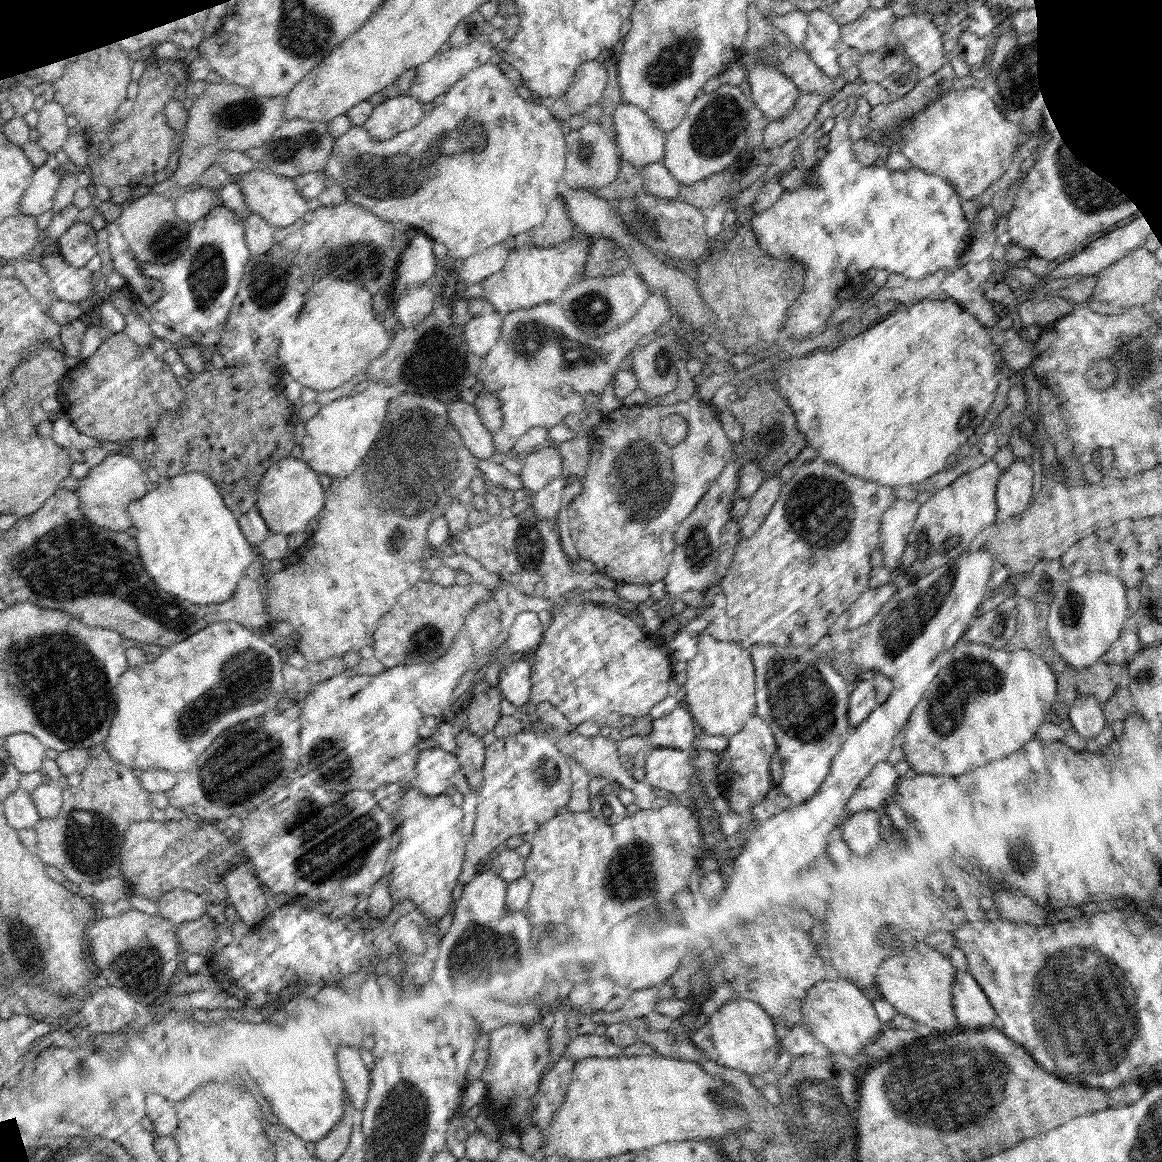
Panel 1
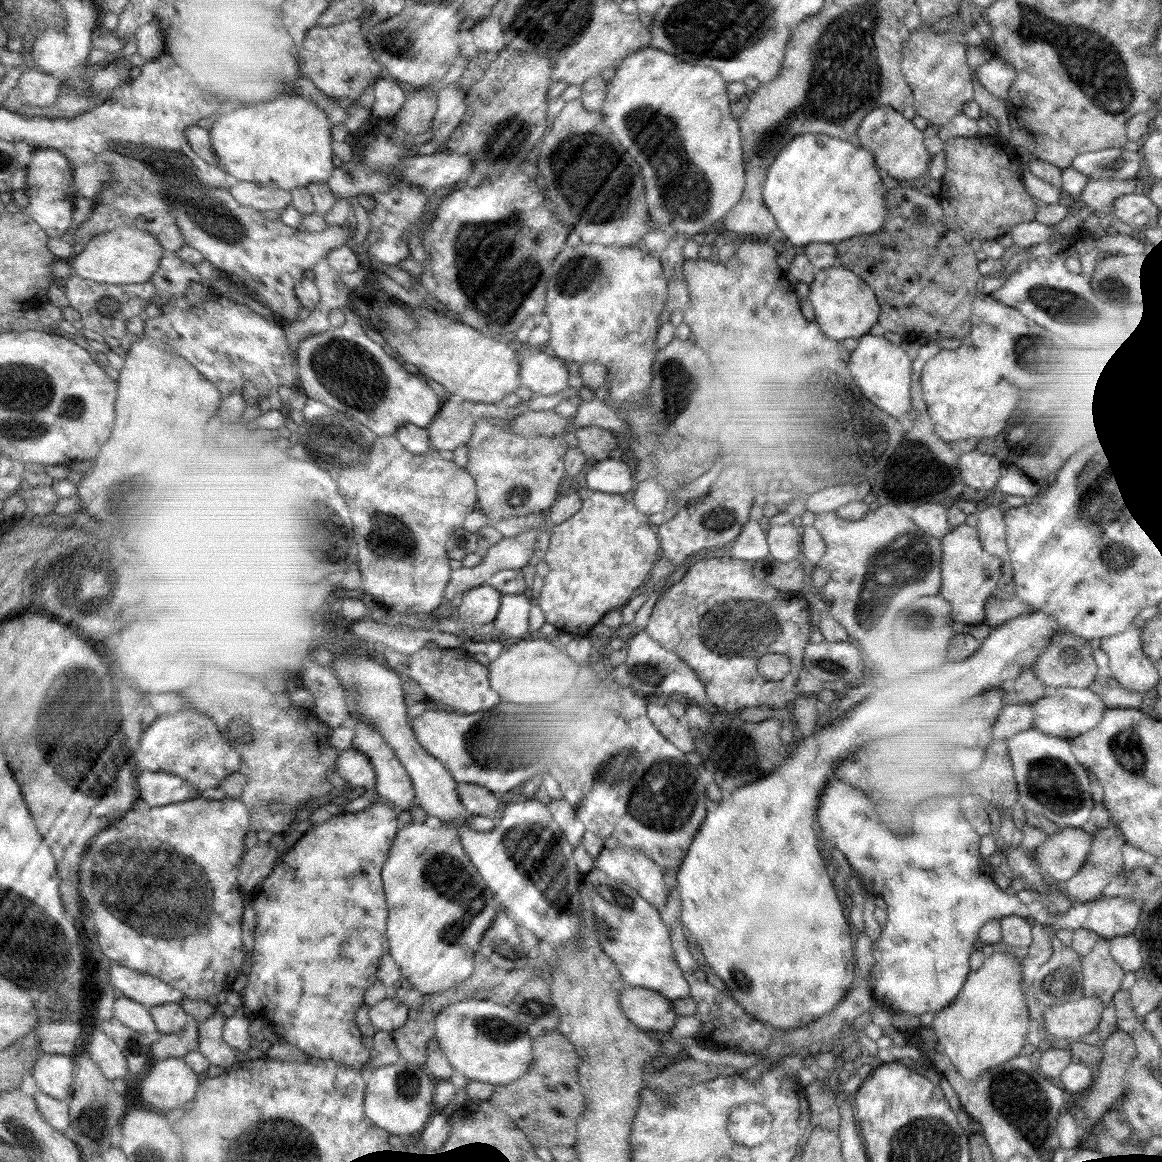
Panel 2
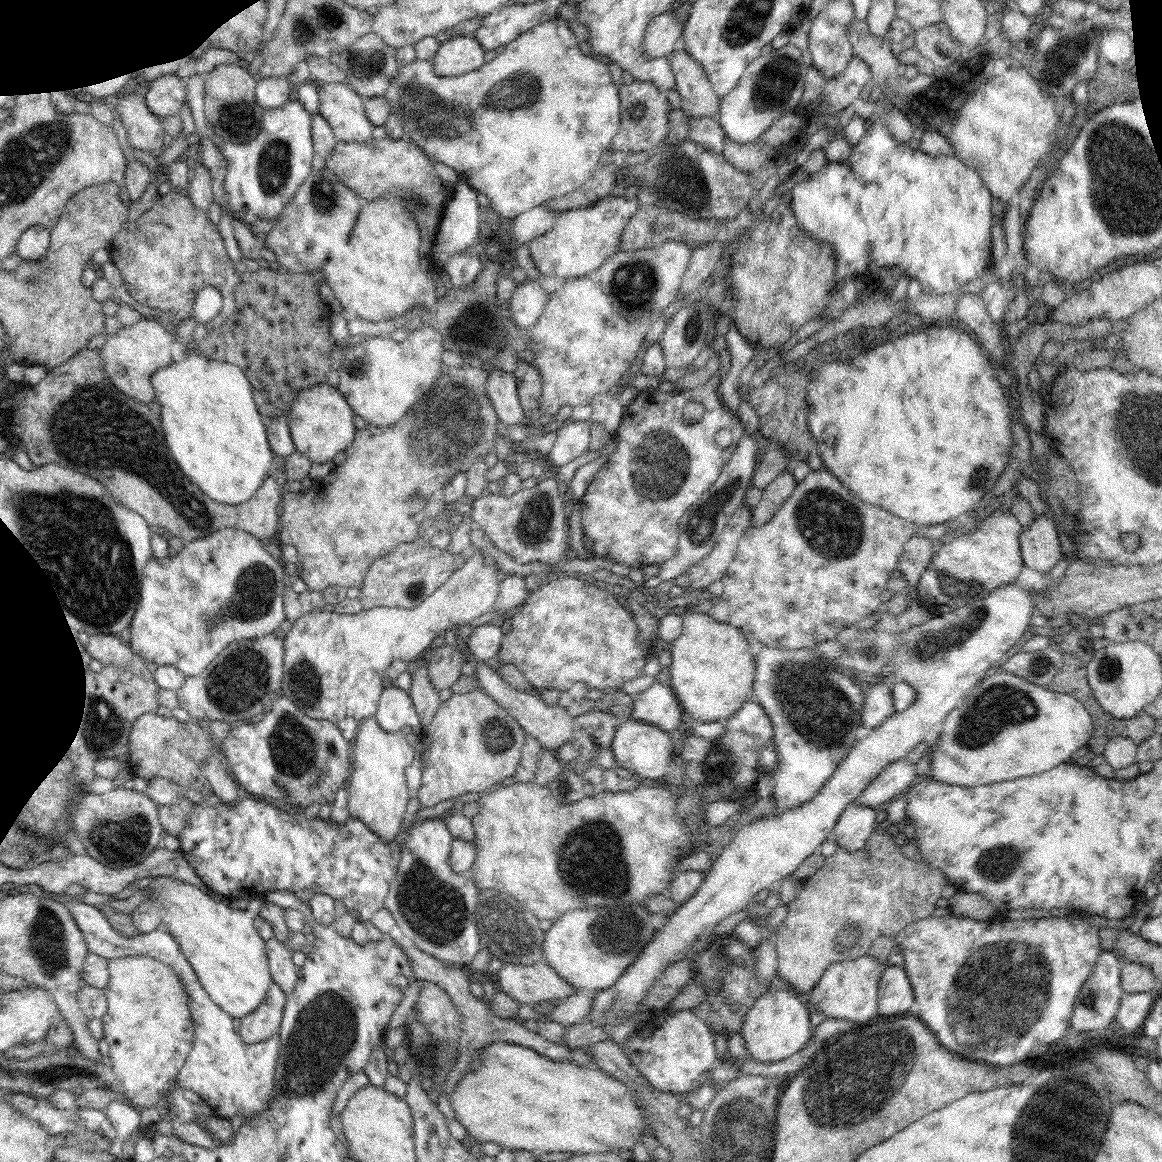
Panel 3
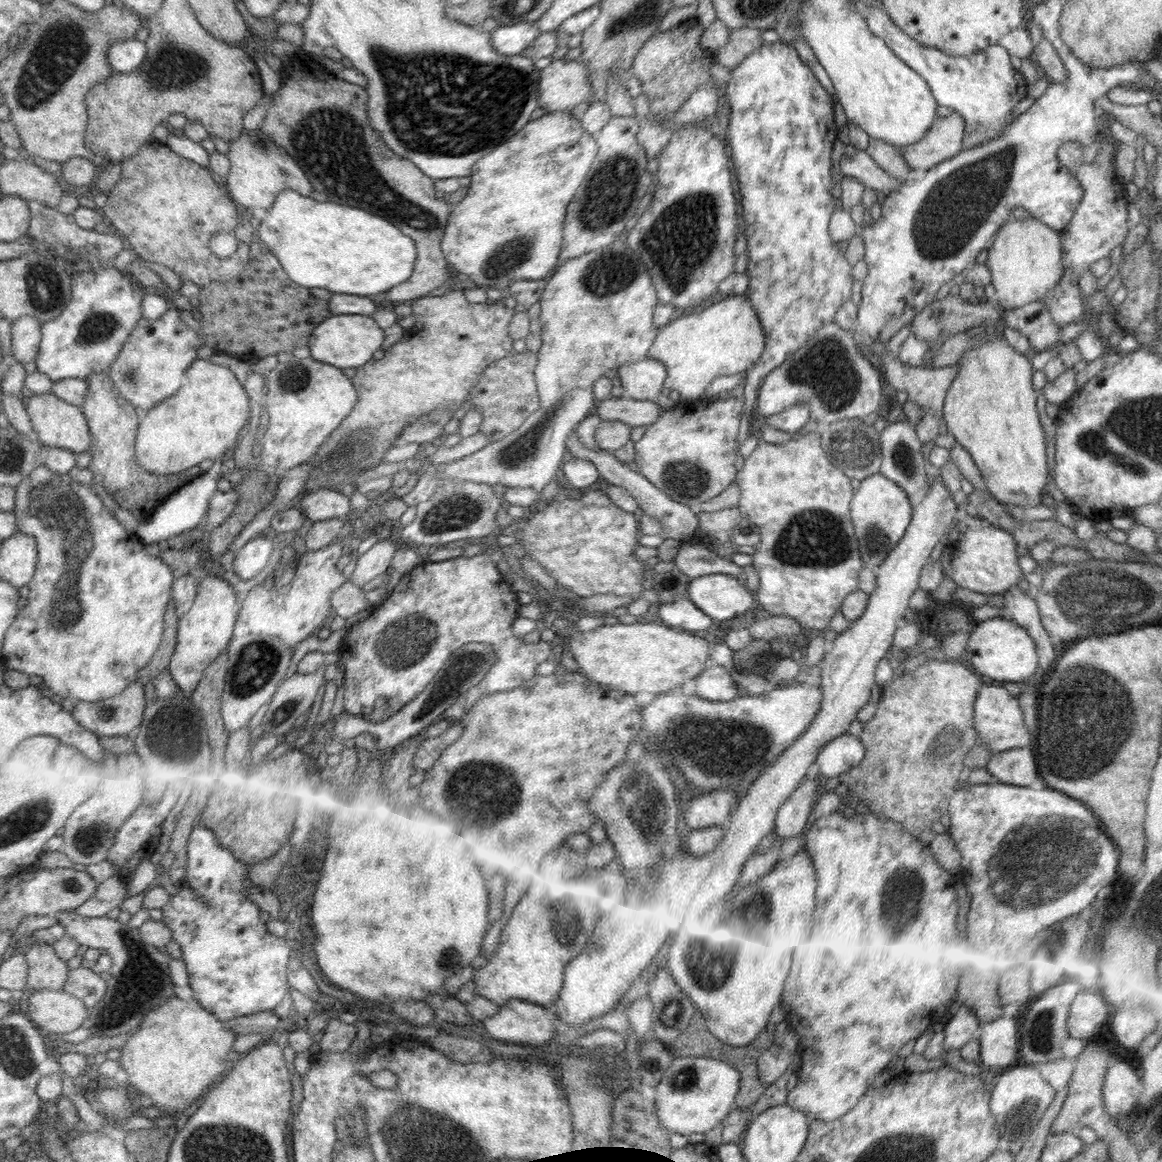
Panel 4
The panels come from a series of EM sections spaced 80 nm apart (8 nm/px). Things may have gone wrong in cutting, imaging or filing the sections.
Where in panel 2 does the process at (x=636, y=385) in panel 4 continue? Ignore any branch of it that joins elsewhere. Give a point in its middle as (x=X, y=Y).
(x=546, y=375)

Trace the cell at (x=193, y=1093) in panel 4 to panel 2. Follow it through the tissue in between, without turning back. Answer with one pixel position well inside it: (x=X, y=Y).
(x=988, y=1023)

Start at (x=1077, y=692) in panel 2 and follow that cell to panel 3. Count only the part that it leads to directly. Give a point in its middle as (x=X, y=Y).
(x=698, y=98)

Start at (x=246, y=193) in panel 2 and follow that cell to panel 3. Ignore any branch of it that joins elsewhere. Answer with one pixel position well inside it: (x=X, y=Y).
(x=282, y=965)

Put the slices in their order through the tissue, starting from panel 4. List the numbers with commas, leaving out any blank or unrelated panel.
4, 3, 1, 2

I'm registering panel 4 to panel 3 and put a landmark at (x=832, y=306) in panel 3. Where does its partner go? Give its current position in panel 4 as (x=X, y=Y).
(x=280, y=847)

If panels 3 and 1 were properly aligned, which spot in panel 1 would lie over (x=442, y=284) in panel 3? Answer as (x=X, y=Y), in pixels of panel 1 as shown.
(x=394, y=329)

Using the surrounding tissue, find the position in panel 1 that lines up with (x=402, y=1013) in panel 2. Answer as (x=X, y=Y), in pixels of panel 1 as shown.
(x=1082, y=706)

